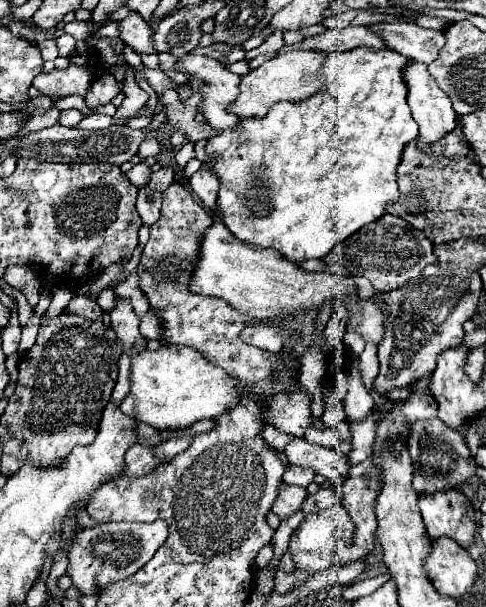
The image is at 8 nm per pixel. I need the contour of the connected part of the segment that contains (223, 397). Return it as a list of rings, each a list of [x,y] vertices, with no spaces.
[[[161,345],[157,351],[141,351],[131,361],[129,381],[131,389],[119,405],[121,411],[155,429],[187,429],[195,421],[215,419],[243,397],[235,387],[239,379],[221,367],[213,367],[199,351],[185,345]]]

